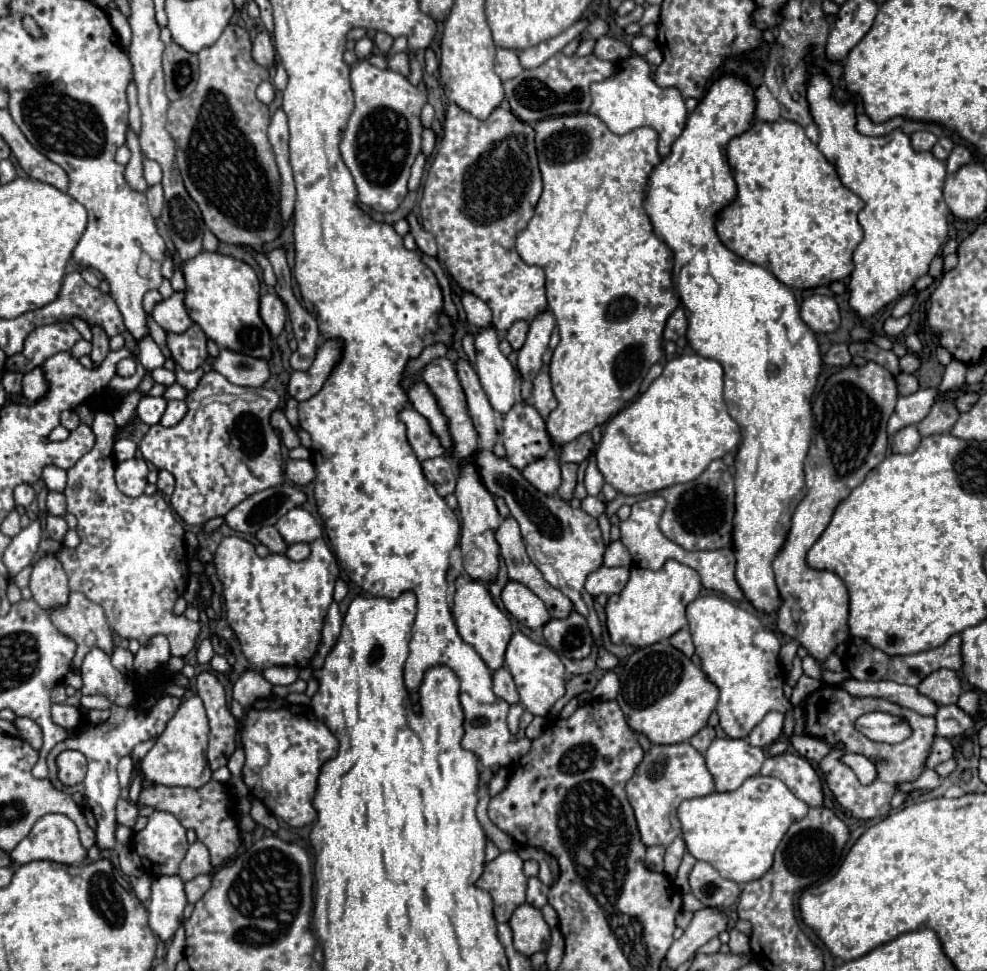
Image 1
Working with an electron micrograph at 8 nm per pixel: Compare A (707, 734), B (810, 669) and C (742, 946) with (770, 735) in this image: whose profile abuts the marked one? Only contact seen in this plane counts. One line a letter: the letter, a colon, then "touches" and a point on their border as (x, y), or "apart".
A: apart
B: apart
C: apart

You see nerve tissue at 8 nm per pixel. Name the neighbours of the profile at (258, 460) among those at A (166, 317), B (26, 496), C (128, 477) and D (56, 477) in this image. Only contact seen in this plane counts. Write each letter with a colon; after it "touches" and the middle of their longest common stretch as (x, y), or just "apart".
A: apart
B: apart
C: touches (145, 460)
D: apart

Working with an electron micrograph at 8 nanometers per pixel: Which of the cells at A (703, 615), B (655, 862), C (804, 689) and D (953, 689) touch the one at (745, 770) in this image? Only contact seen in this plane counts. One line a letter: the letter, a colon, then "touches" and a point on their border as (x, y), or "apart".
A: touches (733, 738)
B: apart
C: apart
D: apart

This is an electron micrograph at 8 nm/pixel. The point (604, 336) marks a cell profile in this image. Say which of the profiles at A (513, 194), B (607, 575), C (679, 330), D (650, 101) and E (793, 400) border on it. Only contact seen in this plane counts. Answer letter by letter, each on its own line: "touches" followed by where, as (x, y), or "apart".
A: touches (531, 218)
B: apart
C: touches (663, 331)
D: touches (629, 131)
E: touches (657, 236)

